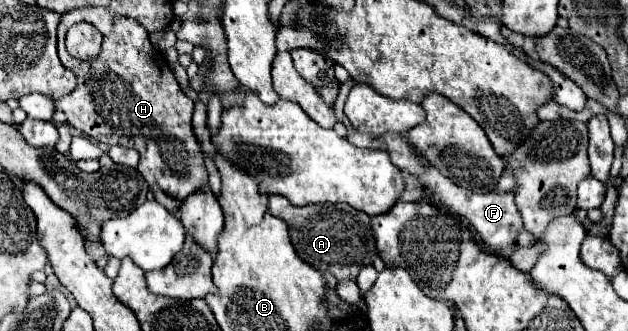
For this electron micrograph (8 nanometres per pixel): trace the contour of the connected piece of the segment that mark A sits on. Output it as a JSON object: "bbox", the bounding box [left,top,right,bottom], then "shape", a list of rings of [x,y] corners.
{"bbox":[269,195,377,279],"shape":[[[269,195],[269,213],[283,219],[289,225],[291,243],[297,255],[319,271],[329,271],[341,279],[355,279],[361,265],[369,265],[377,255],[375,239],[371,231],[371,217],[343,203],[317,203],[307,207],[295,207],[281,195]]]}

